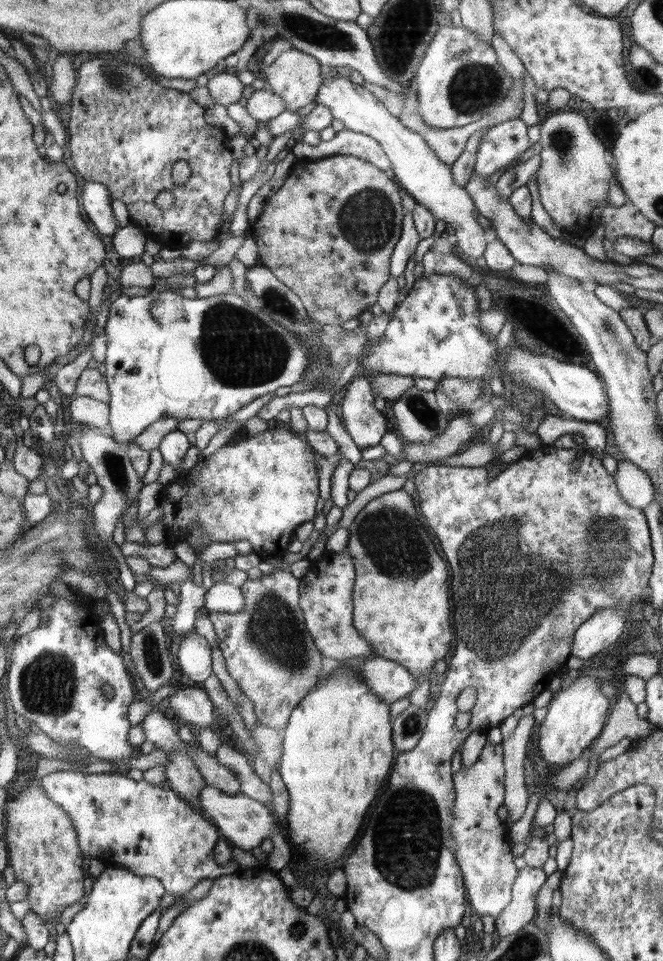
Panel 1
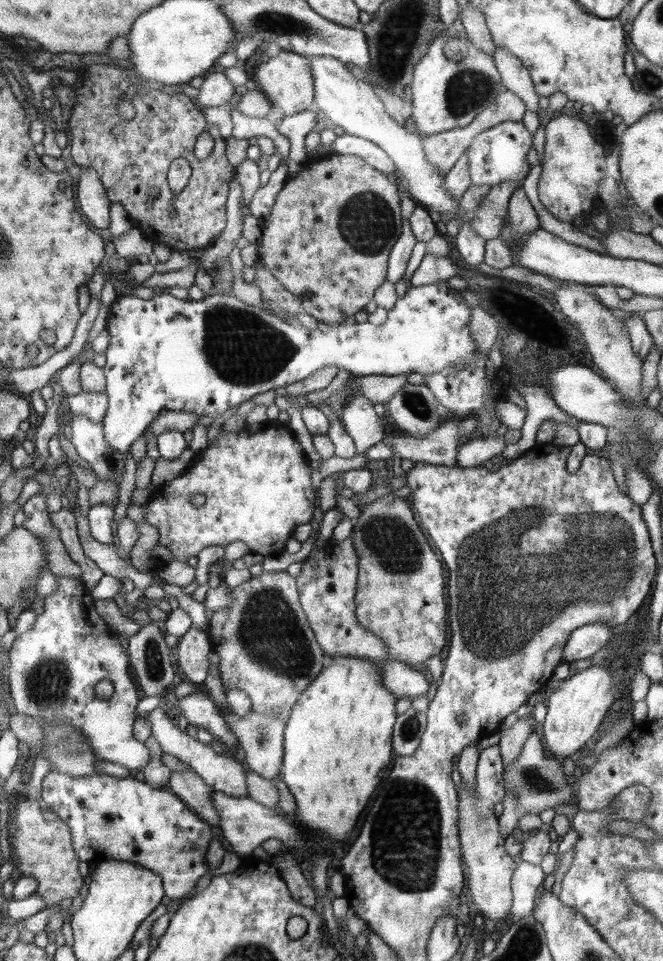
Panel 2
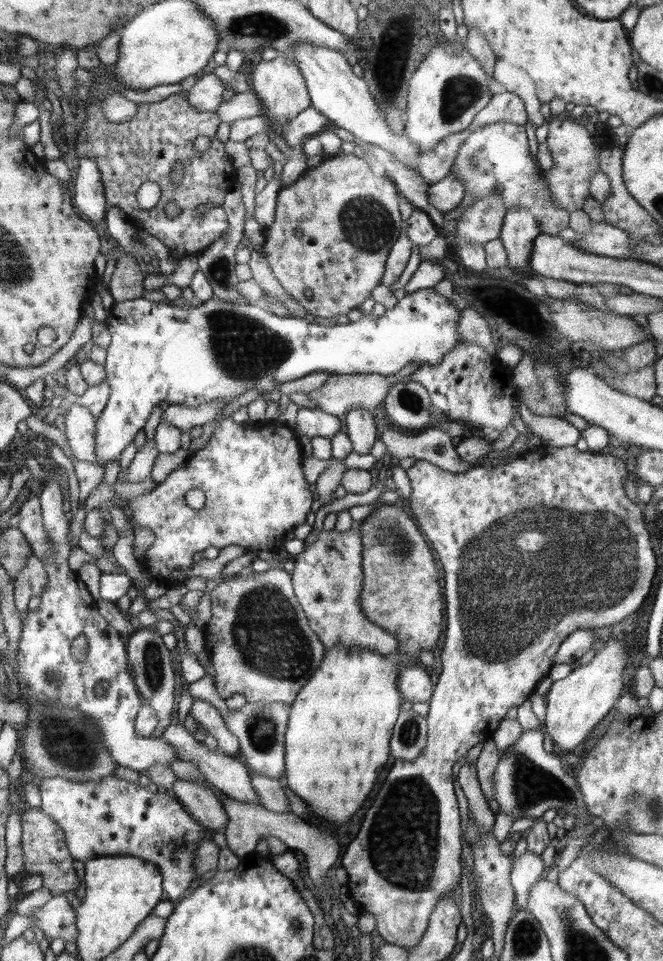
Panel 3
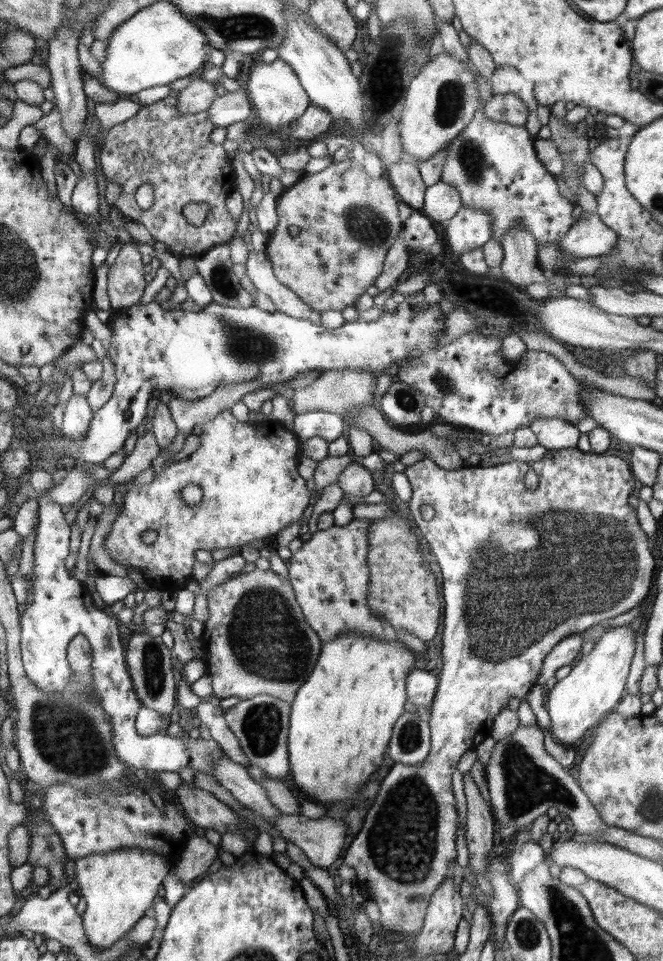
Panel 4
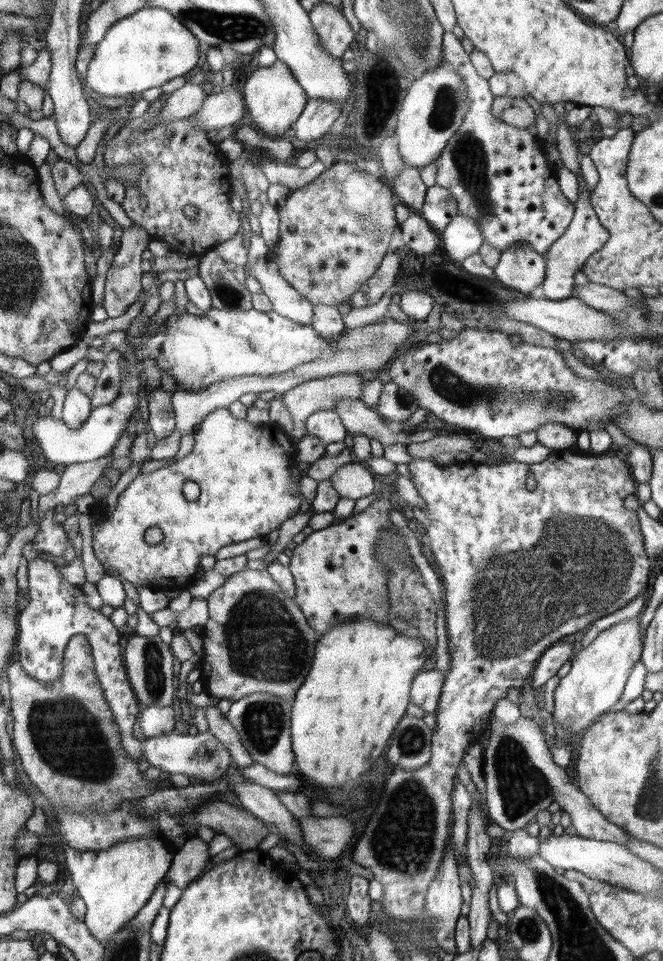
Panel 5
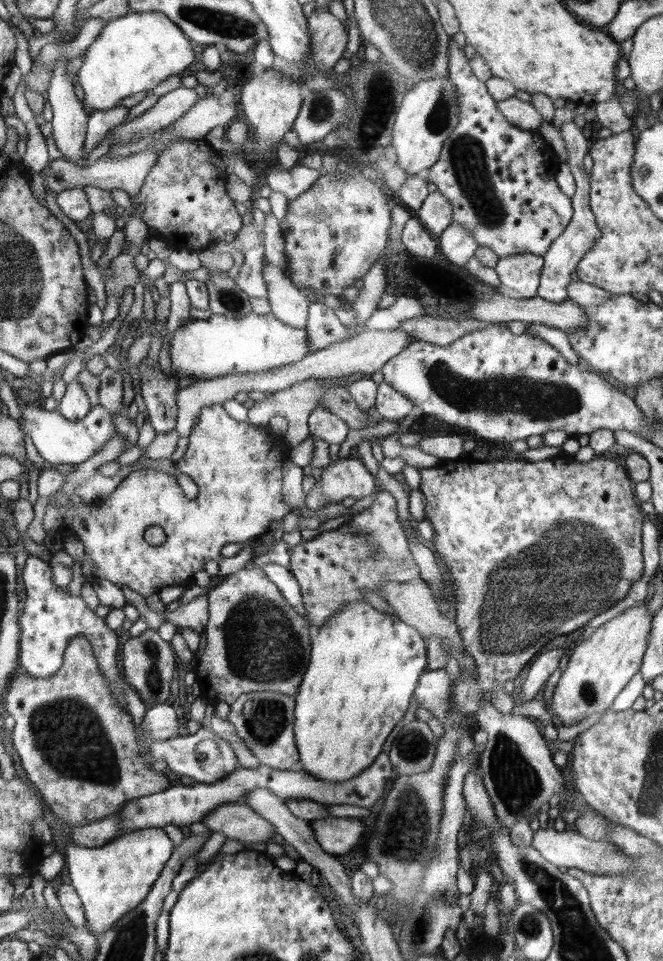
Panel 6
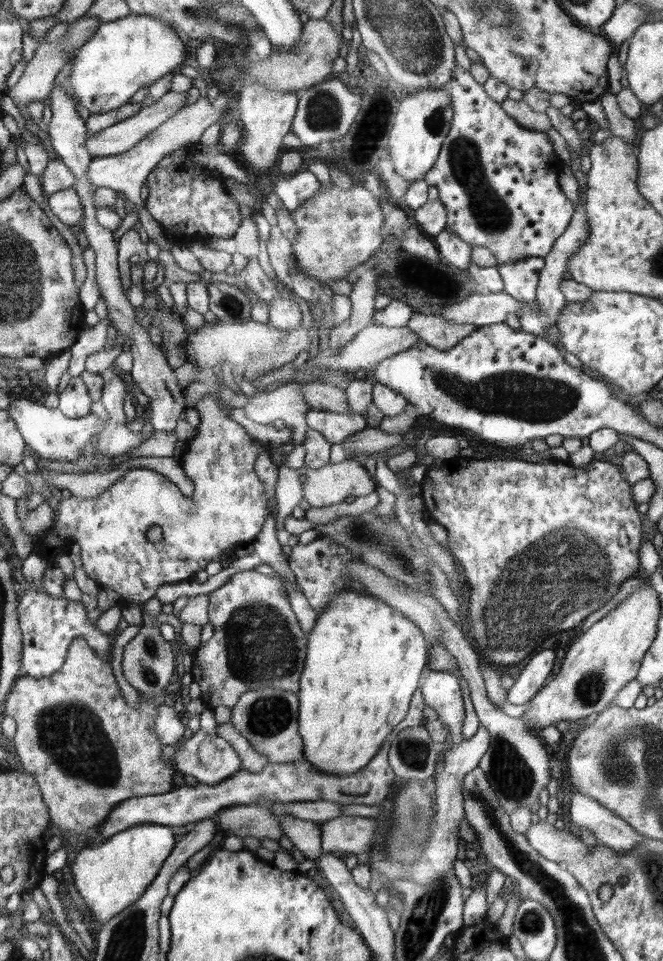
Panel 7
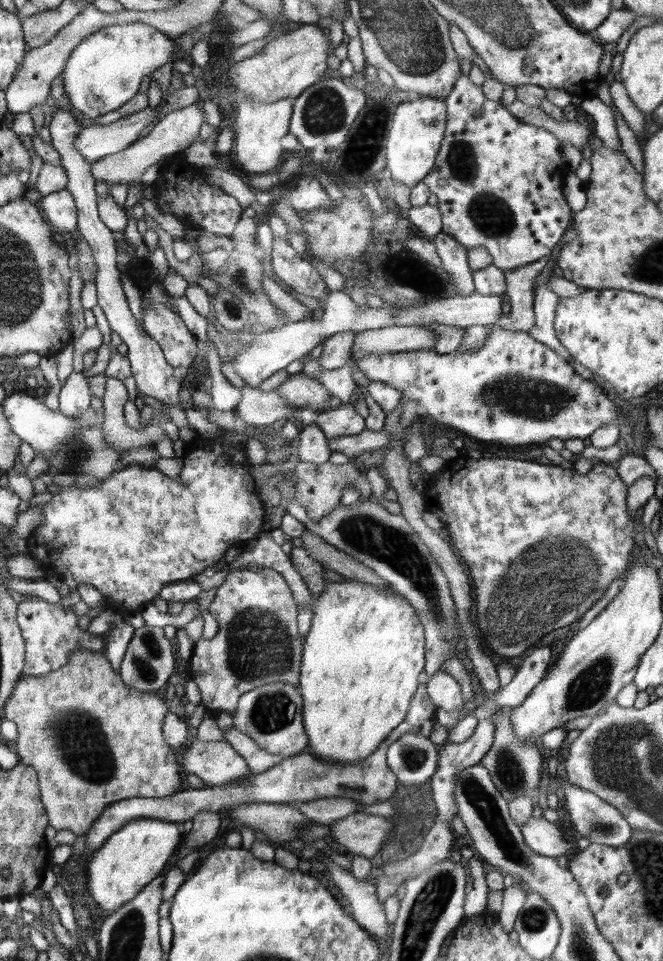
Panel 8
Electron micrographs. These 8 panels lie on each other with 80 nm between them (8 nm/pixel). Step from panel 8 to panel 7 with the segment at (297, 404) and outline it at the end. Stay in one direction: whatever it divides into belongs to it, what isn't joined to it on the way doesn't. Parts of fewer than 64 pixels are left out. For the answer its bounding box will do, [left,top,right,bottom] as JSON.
[299,378,350,414]

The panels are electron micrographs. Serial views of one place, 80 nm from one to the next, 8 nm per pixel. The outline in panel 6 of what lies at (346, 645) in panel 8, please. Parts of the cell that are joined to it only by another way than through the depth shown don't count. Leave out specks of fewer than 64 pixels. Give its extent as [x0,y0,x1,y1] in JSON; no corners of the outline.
[293,603,428,782]

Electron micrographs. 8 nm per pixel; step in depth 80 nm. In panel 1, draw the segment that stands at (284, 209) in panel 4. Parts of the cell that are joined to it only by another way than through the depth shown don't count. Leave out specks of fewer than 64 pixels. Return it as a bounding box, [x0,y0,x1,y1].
[251,155,406,327]

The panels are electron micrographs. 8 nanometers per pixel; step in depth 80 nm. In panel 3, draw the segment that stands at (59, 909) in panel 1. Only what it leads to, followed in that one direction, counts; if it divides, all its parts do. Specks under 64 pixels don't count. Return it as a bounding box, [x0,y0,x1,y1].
[21,807,80,896]

